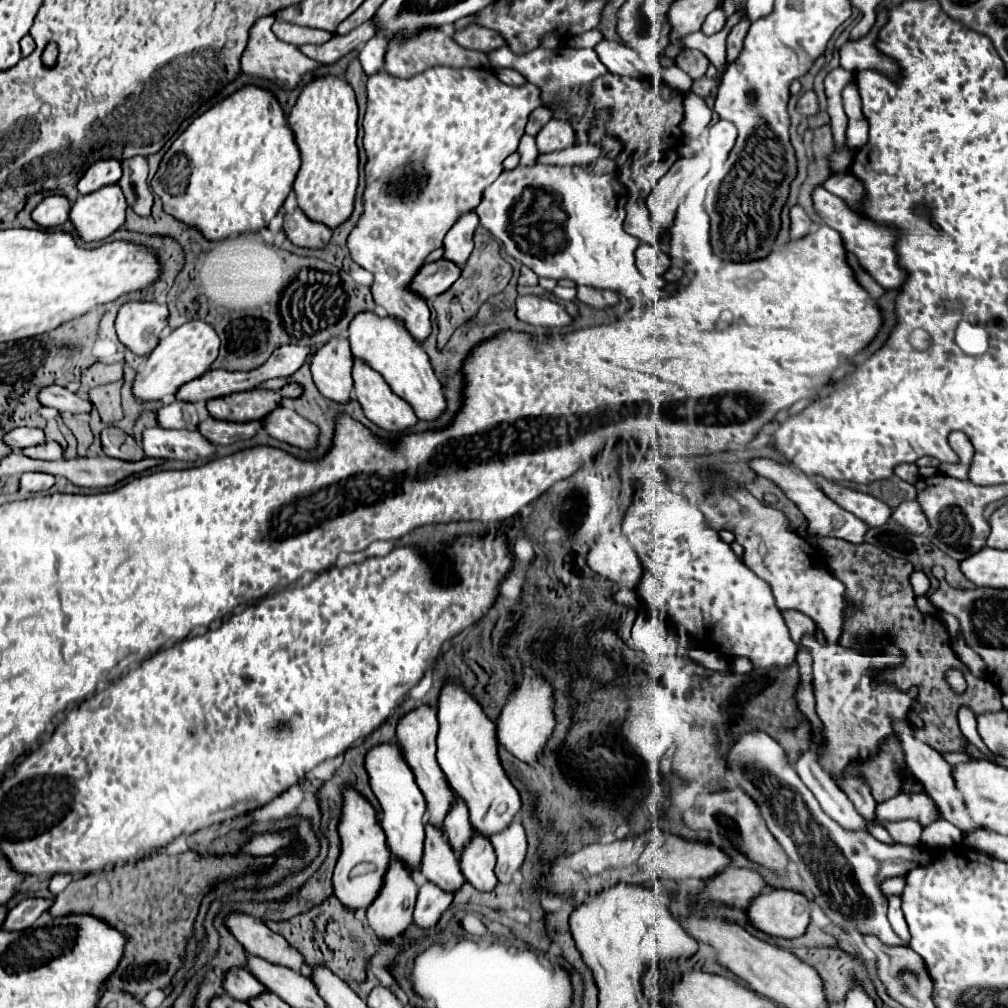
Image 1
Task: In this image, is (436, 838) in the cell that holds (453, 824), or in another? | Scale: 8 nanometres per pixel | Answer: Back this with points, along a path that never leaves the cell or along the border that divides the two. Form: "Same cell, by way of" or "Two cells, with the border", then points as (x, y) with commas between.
Two cells, with the border (443, 828), (446, 832), (446, 837), (448, 837), (448, 839), (450, 840), (450, 845), (452, 845), (454, 851), (458, 854)

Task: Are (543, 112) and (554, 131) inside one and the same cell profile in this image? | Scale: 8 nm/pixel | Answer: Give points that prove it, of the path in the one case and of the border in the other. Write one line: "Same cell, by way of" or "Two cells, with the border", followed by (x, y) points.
Two cells, with the border (535, 137), (542, 130), (542, 127), (545, 127), (546, 123), (548, 123), (548, 121), (550, 121), (550, 119), (553, 118)

